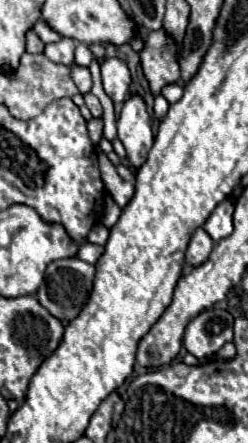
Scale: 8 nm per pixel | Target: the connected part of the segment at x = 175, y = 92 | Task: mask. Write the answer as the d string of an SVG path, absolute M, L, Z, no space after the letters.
M165 84L165 86L161 88L161 94L169 100L169 104L173 104L173 102L177 102L177 100L181 98L183 86L181 86L181 84Z

